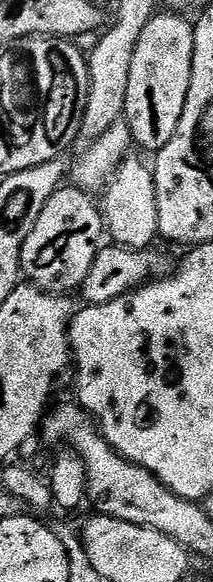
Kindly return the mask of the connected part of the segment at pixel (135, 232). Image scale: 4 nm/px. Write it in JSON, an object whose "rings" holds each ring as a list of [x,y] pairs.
{"rings":[[[130,155],[122,161],[121,166],[113,174],[112,181],[108,182],[104,190],[105,202],[100,202],[99,208],[103,218],[103,229],[106,234],[113,236],[114,246],[139,250],[149,249],[153,240],[158,240],[159,234],[159,211],[157,210],[157,200],[155,199],[155,183],[153,182],[153,170],[148,164],[144,165],[136,155]]]}

